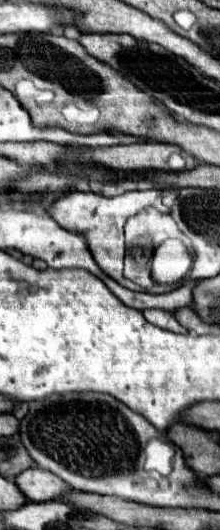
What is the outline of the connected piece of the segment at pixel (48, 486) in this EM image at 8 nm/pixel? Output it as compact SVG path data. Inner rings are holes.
M30 467L16 477L16 485L28 501L52 501L68 491L68 485L50 471Z

